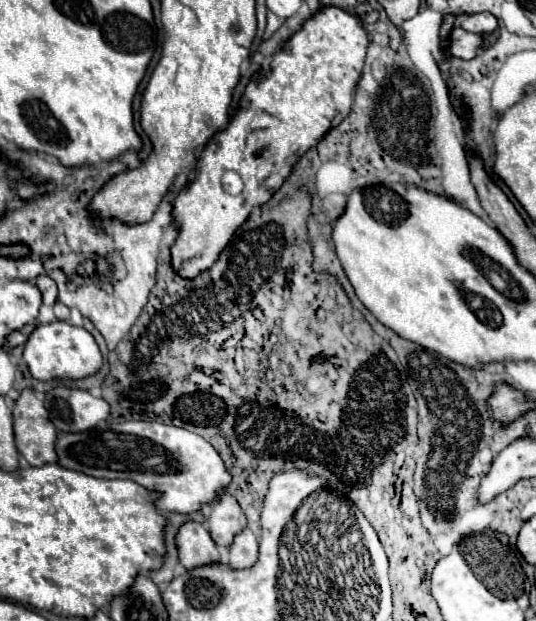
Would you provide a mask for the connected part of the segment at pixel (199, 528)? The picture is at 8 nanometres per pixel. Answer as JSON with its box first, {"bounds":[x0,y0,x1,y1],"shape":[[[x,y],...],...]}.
{"bounds":[176,521,220,569],"shape":[[[186,521],[180,525],[176,533],[176,547],[178,547],[180,563],[186,569],[220,561],[216,543],[210,539],[210,533],[204,527],[204,523],[198,521]]]}

